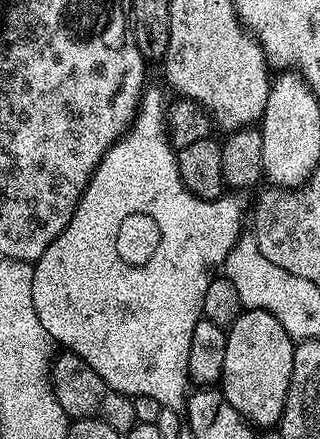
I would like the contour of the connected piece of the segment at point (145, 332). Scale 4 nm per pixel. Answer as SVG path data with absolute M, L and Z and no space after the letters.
M152 90L145 91L140 101L140 111L137 112L131 128L114 146L110 146L110 150L94 170L70 222L64 227L62 234L58 234L58 238L54 238L54 242L50 242L50 246L46 246L46 250L34 262L32 301L34 310L38 314L38 322L46 326L48 335L53 341L61 349L78 354L78 358L82 358L82 362L86 362L86 366L90 366L90 370L94 370L94 374L98 374L98 378L105 380L114 390L118 390L124 396L155 398L161 408L183 413L187 409L190 395L188 378L190 338L194 338L194 326L198 326L204 314L206 286L210 286L212 277L217 275L218 269L242 234L240 219L243 218L244 212L240 209L239 198L236 197L239 195L225 194L217 200L203 200L184 186L176 165L176 152L164 134L164 109L165 105L160 104L159 98L152 93Z

